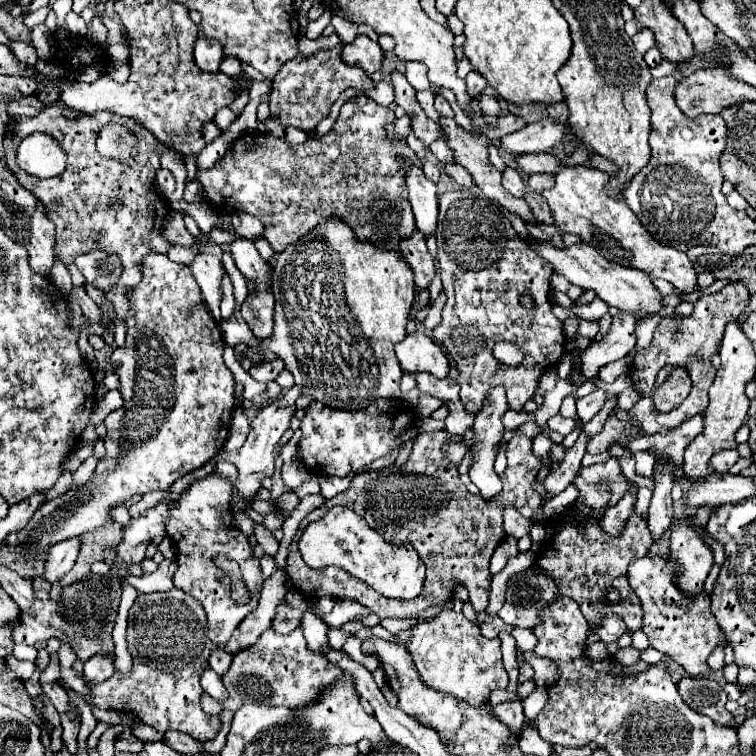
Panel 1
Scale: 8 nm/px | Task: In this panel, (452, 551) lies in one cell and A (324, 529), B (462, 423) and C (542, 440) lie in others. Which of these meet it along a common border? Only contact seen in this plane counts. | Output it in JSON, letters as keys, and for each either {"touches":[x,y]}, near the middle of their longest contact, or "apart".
{"A":{"touches":[352,573]},"B":{"touches":[451,434]},"C":{"touches":[533,452]}}

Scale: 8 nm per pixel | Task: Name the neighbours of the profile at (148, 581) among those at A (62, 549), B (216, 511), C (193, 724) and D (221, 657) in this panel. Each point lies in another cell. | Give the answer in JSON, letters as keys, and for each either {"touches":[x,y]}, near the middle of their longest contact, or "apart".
{"A":"apart","B":{"touches":[175,571]},"C":{"touches":[156,591]},"D":"apart"}

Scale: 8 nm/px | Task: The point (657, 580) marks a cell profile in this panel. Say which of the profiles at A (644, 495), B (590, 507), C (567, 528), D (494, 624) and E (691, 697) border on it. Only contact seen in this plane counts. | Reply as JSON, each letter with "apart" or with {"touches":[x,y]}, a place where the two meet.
{"A":"apart","B":"apart","C":{"touches":[633,590]},"D":"apart","E":{"touches":[695,676]}}

